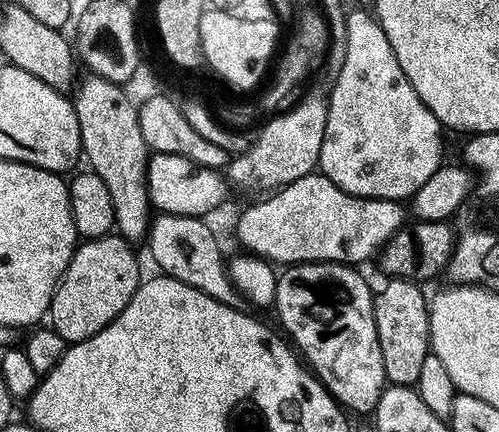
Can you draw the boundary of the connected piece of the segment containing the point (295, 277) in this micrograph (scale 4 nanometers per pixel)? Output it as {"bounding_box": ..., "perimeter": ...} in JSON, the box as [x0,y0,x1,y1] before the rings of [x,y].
{"bounding_box":[274,263,386,416],"perimeter":[[[297,263],[285,266],[276,276],[274,312],[280,318],[285,331],[283,334],[290,340],[291,346],[299,352],[303,362],[341,408],[353,416],[371,416],[382,397],[386,380],[382,365],[382,345],[378,345],[378,329],[374,317],[374,291],[368,288],[367,281],[356,271],[359,270],[347,263]]]}

